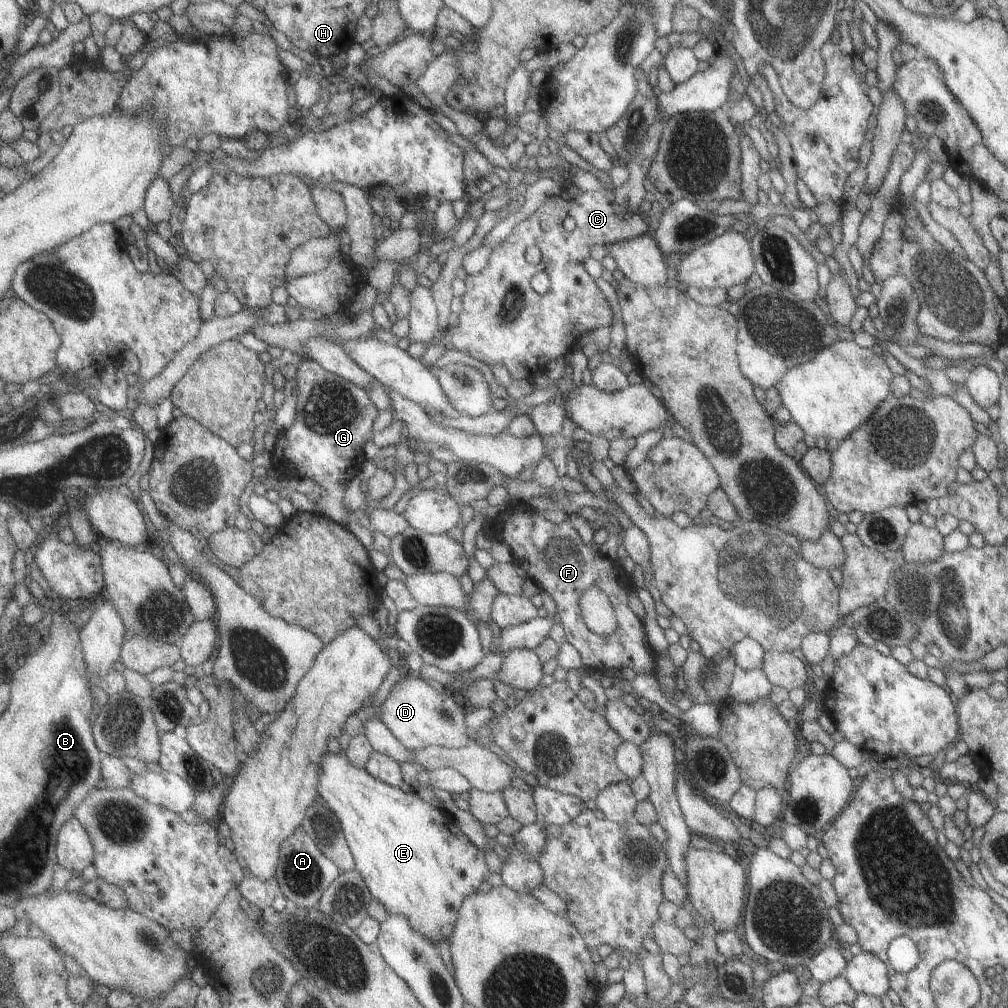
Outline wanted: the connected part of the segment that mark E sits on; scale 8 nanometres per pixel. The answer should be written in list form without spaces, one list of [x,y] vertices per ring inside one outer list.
[[[346,752],[324,755],[318,790],[342,824],[356,870],[361,873],[374,898],[382,902],[390,913],[408,918],[417,932],[435,944],[449,940],[454,934],[463,902],[486,888],[486,880],[492,873],[485,854],[461,832],[453,815],[441,806],[431,806],[414,791],[403,792],[401,788],[371,776],[367,769],[352,763]]]

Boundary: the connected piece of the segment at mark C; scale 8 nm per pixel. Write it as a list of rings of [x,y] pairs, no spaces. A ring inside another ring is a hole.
[[[605,189],[583,191],[577,198],[564,200],[555,194],[545,198],[543,203],[525,220],[521,220],[509,232],[502,242],[498,243],[490,256],[487,256],[487,266],[476,275],[463,278],[466,290],[463,294],[463,306],[459,310],[458,325],[450,327],[446,350],[463,352],[492,367],[495,364],[505,366],[511,379],[530,380],[535,373],[542,372],[545,364],[563,357],[582,334],[611,325],[611,311],[604,295],[595,282],[587,274],[583,259],[588,256],[593,244],[604,244],[630,239],[647,230],[647,220],[642,220],[639,213],[625,210],[614,201],[611,191]],[[571,216],[575,221],[573,230],[565,230],[561,224]],[[528,246],[537,246],[541,252],[539,266],[525,260],[525,250]],[[545,272],[549,277],[549,288],[543,294],[531,289],[529,280],[534,274]]]

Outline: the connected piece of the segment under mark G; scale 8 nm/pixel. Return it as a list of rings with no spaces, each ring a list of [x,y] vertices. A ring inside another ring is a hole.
[[[309,358],[302,359],[297,368],[297,418],[293,426],[284,432],[281,446],[275,446],[275,454],[269,454],[266,460],[277,472],[292,469],[295,477],[313,480],[322,488],[321,497],[315,502],[316,512],[323,513],[335,522],[346,525],[347,516],[351,512],[344,505],[347,498],[345,488],[368,462],[363,448],[373,438],[373,424],[375,424],[375,418],[379,416],[379,410],[371,402],[368,390],[334,372],[325,370],[317,361]]]

